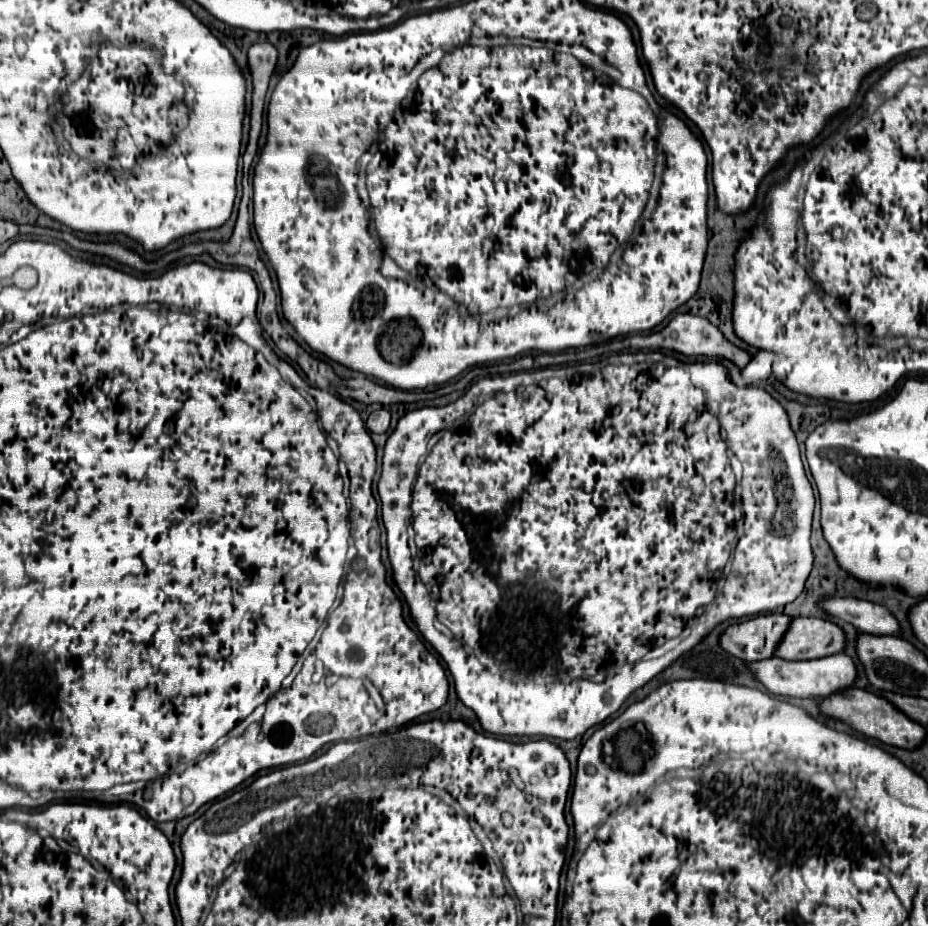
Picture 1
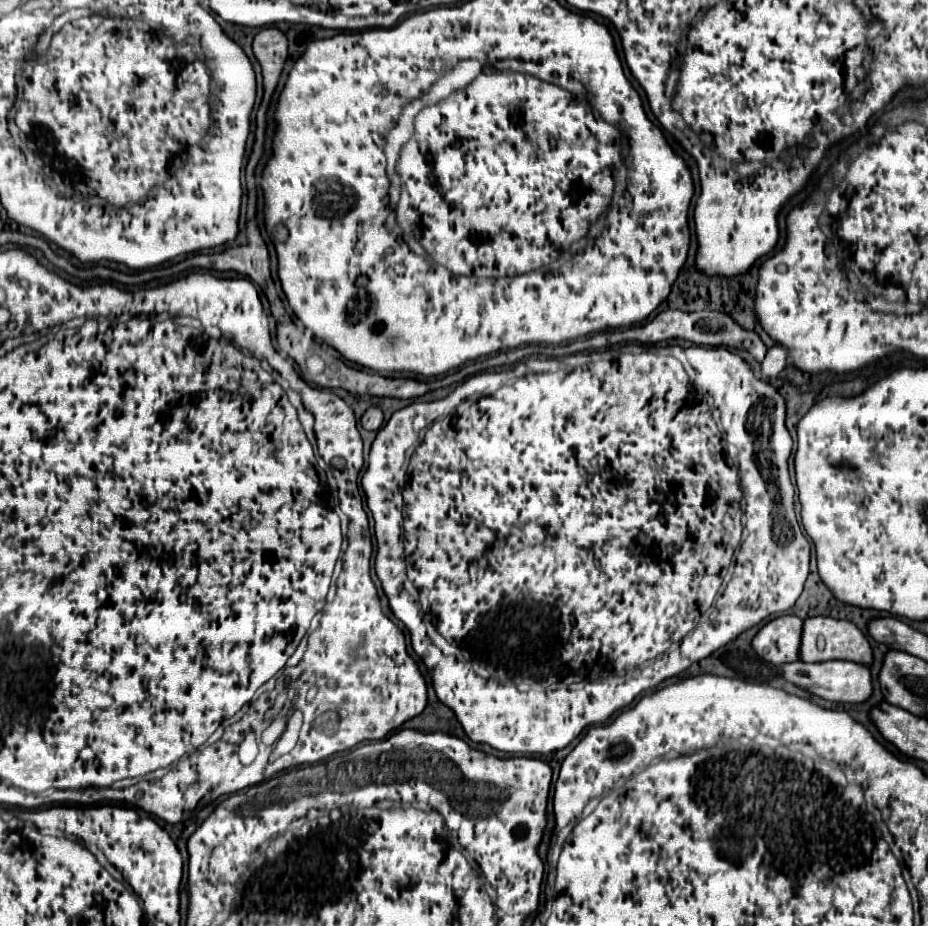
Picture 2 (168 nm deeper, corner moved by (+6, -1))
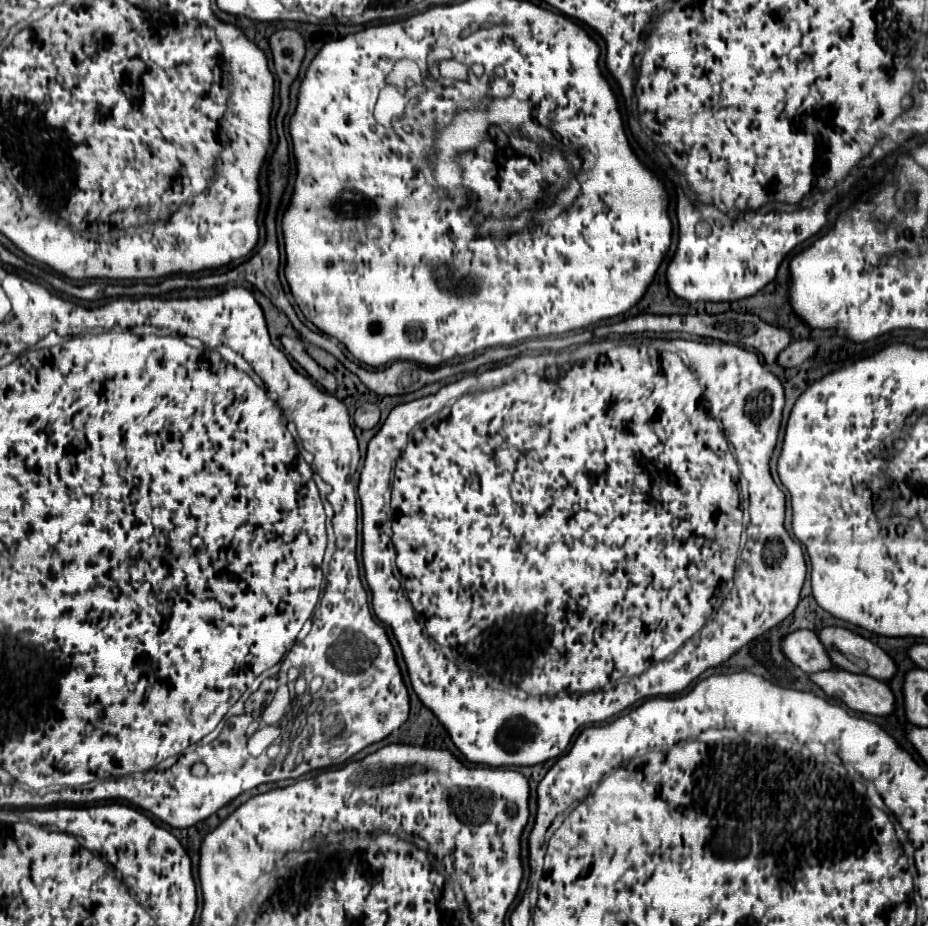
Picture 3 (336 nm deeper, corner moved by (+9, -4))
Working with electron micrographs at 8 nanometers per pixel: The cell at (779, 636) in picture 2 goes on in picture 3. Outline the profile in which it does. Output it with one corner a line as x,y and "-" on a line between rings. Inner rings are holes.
794,630
780,640
780,650
794,666
804,672
818,672
830,668
828,654
812,630

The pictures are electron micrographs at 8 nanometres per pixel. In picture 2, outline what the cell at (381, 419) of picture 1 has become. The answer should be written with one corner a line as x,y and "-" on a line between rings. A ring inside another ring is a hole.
369,407
361,417
361,427
367,431
379,429
383,423
383,411
379,407

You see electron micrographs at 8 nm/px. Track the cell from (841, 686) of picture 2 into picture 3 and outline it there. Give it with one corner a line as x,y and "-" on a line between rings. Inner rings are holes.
828,668
808,676
826,696
844,702
854,712
886,716
894,710
894,696
888,684
872,676
852,674
844,668

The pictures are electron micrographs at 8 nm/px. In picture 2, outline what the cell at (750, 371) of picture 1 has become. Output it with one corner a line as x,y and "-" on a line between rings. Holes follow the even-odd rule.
775,345
767,351
767,357
761,363
761,371
767,379
777,377
787,365
787,349
783,349
781,345

